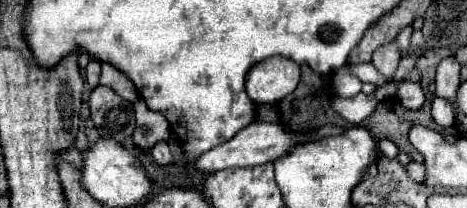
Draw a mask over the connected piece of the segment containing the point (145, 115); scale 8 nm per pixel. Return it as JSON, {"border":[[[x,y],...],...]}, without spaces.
{"border":[[[142,98],[134,102],[134,114],[136,114],[136,130],[132,138],[138,150],[148,154],[156,142],[172,138],[170,124],[166,122],[166,118],[160,112],[148,110]]]}

